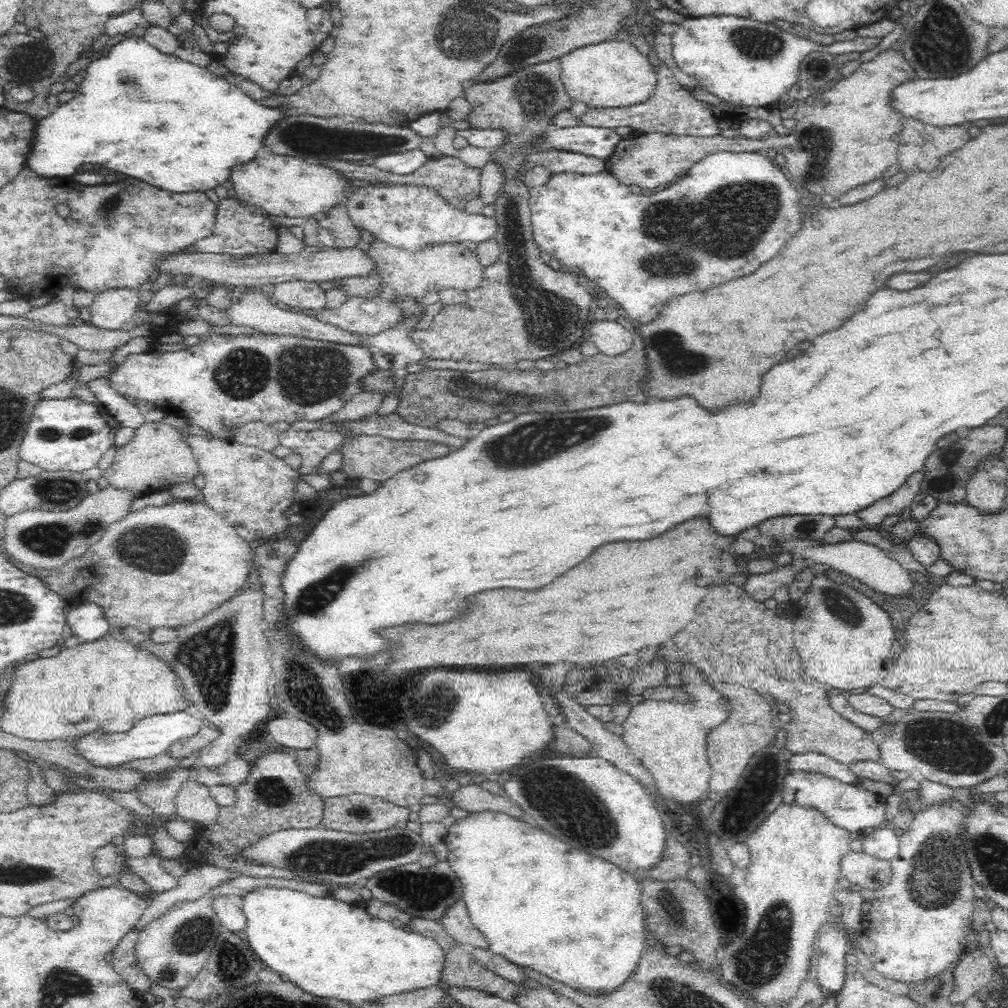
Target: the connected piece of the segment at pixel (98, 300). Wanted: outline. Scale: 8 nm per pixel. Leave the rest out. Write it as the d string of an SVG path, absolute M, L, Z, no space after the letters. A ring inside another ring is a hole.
M126 287L100 292L89 305L90 320L87 324L107 331L122 328L122 324L131 322L137 312L140 292Z

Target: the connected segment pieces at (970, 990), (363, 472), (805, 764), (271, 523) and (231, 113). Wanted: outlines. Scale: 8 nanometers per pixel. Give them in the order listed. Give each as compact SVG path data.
M974 949L970 954L960 960L954 972L954 990L949 1000L952 1005L963 1004L977 993L983 992L987 987L995 986L994 968L990 958L986 957L980 949Z
M356 435L346 441L341 451L343 463L341 470L349 478L373 478L376 482L383 482L392 478L397 472L416 466L426 460L442 458L450 454L454 448L430 441L398 441L384 437Z
M818 751L798 752L789 760L791 771L804 771L810 774L822 774L827 778L834 778L843 784L856 784L859 779L846 765Z
M188 435L187 441L204 474L206 486L199 498L224 518L242 539L255 545L270 541L289 528L284 511L296 502L295 490L301 474L286 465L284 459L267 450L240 444L234 438L220 440Z
M130 37L118 42L118 44L112 46L112 50L106 56L100 56L100 58L92 60L85 68L87 70L86 75L84 80L82 80L82 84L77 86L74 98L70 102L59 104L47 117L37 120L30 154L28 154L27 166L39 177L46 177L48 180L56 179L58 181L58 178L73 176L80 164L90 162L90 164L106 164L106 166L102 167L108 172L116 172L120 176L140 179L168 192L205 192L220 186L224 181L228 180L230 178L230 170L234 166L250 163L256 157L256 152L262 148L264 137L269 133L272 126L276 125L279 120L294 113L294 111L282 113L282 110L278 109L278 107L272 108L256 104L254 99L248 97L234 84L231 84L223 77L216 76L208 71L206 67L184 62L184 60L180 60L178 56L173 56L173 54L164 54L159 49L148 44L148 42L145 42L142 37Z

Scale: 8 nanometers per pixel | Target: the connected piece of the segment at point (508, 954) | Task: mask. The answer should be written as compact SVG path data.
M492 811L470 813L463 819L458 819L447 830L445 845L449 853L448 864L456 871L463 886L462 899L465 902L472 924L485 936L489 949L496 954L502 955L508 962L519 968L526 968L542 974L547 978L560 982L569 988L590 996L608 996L620 988L636 971L642 953L651 941L645 927L645 910L641 903L641 889L637 878L620 869L620 867L606 862L602 858L590 856L586 852L578 852L574 848L568 848L564 842L556 840L554 836L532 828L530 824L518 822L507 814Z

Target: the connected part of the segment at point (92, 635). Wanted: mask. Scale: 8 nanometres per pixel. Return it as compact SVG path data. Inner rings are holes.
M94 602L76 603L65 619L79 642L98 640L109 633L109 623L104 619L102 609Z

